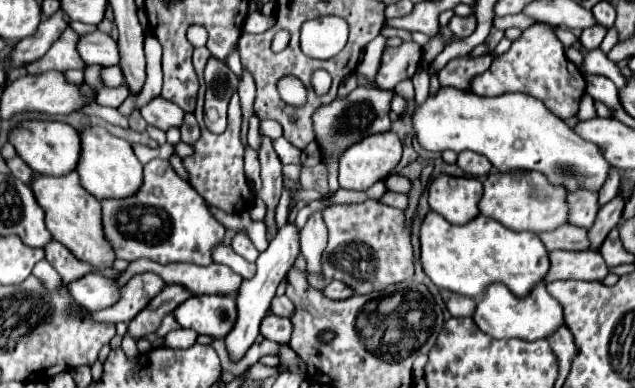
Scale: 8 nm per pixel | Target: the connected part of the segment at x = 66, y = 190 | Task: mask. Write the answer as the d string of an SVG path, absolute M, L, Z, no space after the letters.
M76 172L68 176L36 174L30 188L34 190L38 204L46 212L46 228L60 244L64 244L80 262L96 268L112 268L112 264L116 262L116 254L110 242L106 242L106 236L102 234L102 204L92 194L86 194L86 190L82 190Z

